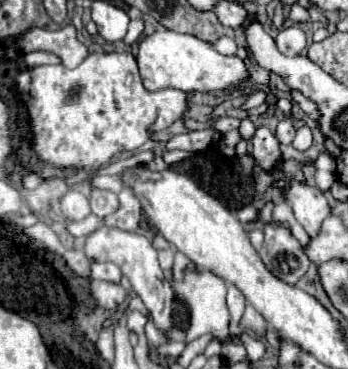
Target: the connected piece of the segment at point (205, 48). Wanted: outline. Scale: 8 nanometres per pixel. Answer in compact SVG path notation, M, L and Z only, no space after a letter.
M157 29L139 41L137 63L143 85L149 91L173 87L185 93L193 91L225 91L235 89L249 79L249 69L237 55L221 55L211 43L201 41L193 35L183 35L169 29Z

